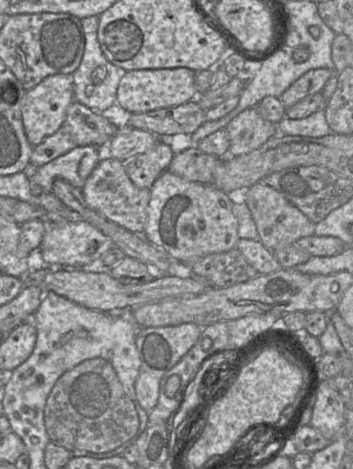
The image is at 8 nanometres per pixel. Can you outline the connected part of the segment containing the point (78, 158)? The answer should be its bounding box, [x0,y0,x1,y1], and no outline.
[30,145,104,192]

